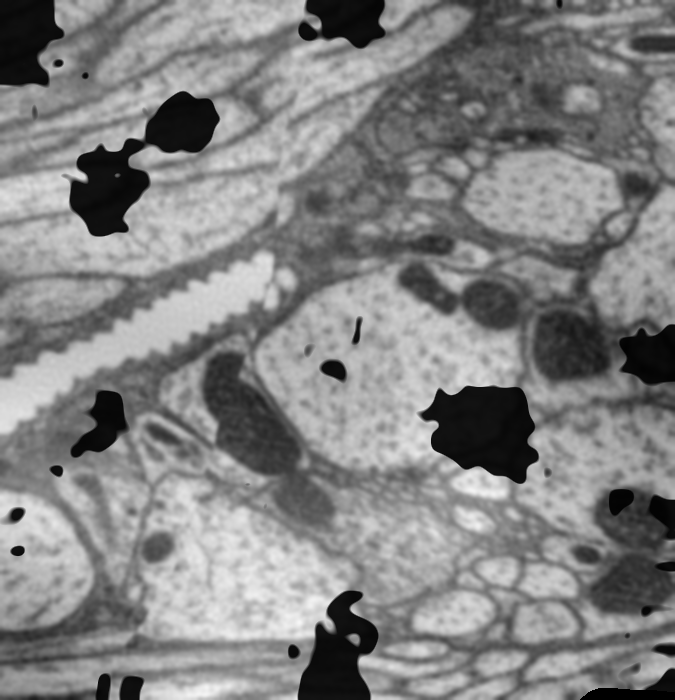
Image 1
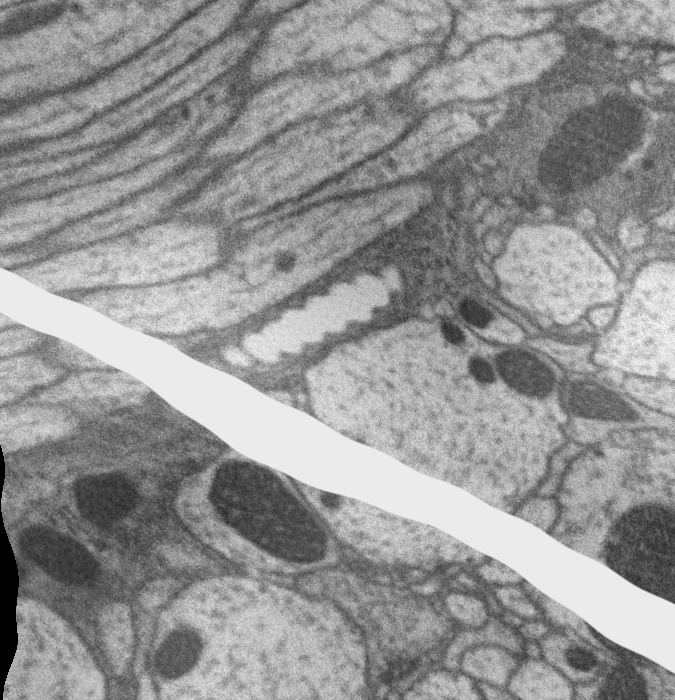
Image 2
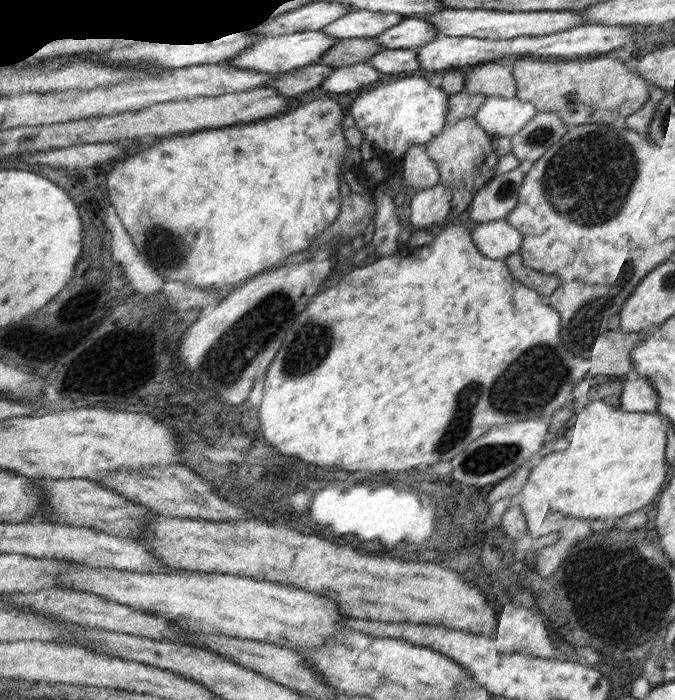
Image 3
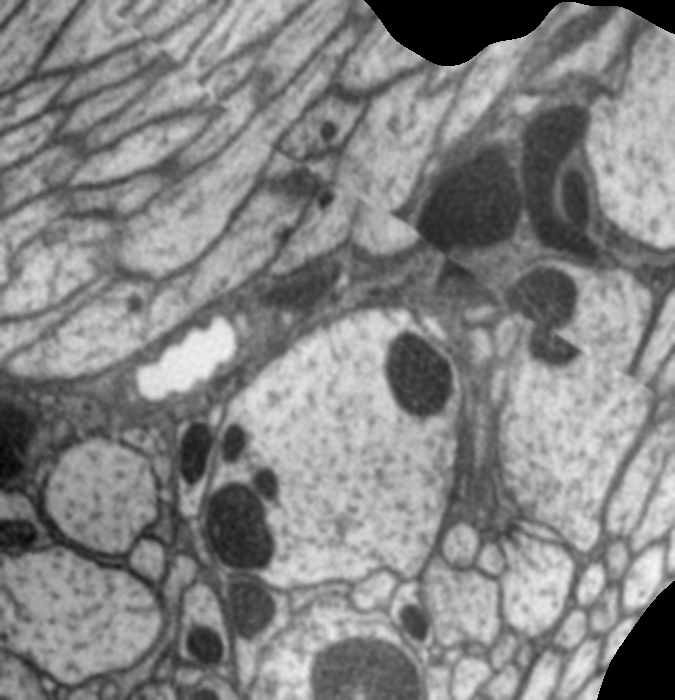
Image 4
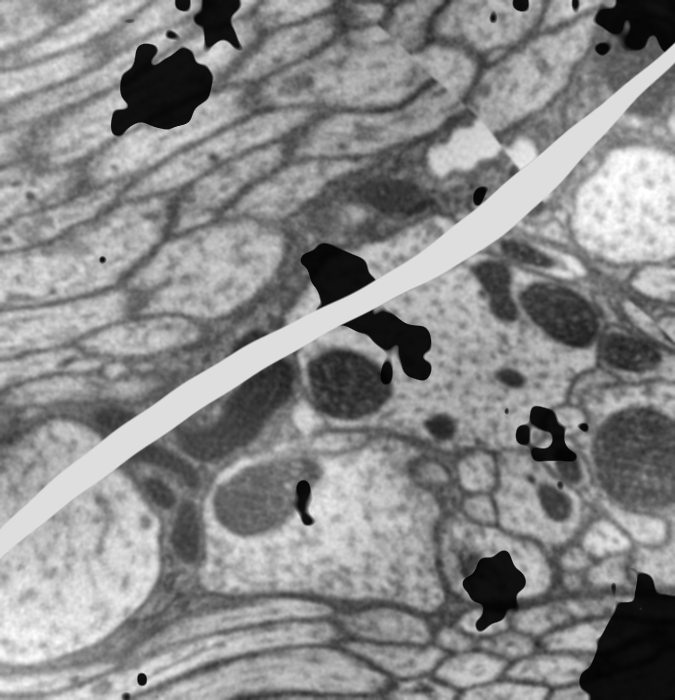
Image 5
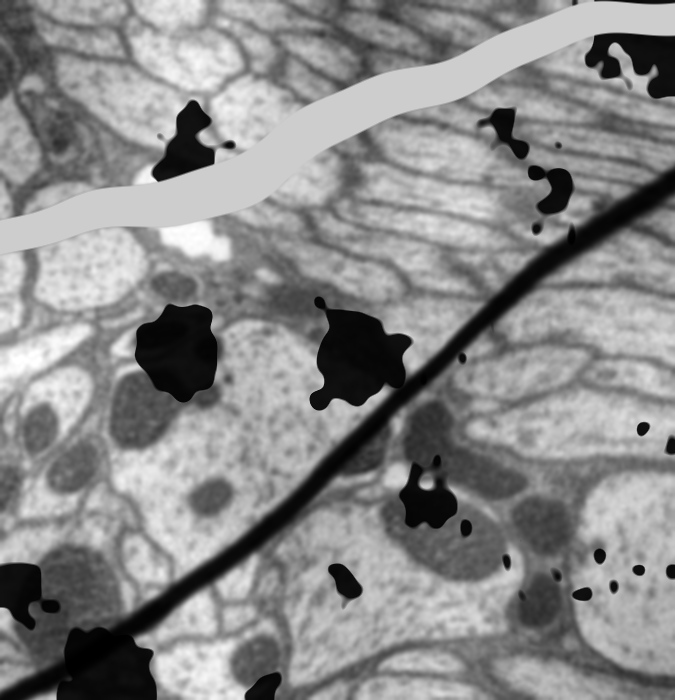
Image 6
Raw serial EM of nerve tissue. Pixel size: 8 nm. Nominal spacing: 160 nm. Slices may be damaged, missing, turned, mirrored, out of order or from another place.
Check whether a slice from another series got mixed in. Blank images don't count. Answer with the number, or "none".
none

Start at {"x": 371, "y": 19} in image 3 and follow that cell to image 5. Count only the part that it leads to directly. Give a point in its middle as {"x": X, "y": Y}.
{"x": 559, "y": 670}

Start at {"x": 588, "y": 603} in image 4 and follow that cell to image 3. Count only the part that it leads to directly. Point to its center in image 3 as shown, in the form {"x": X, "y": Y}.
{"x": 346, "y": 79}

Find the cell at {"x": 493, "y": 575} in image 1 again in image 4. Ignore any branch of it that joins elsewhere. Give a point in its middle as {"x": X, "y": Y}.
{"x": 463, "y": 605}

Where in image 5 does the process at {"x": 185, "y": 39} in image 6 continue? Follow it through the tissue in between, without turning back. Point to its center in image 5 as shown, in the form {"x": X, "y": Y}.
{"x": 481, "y": 21}

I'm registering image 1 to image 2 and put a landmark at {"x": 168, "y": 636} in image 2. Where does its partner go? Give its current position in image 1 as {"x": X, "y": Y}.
{"x": 161, "y": 520}

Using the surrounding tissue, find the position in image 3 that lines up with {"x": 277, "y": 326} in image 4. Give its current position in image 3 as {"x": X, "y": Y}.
{"x": 349, "y": 489}

